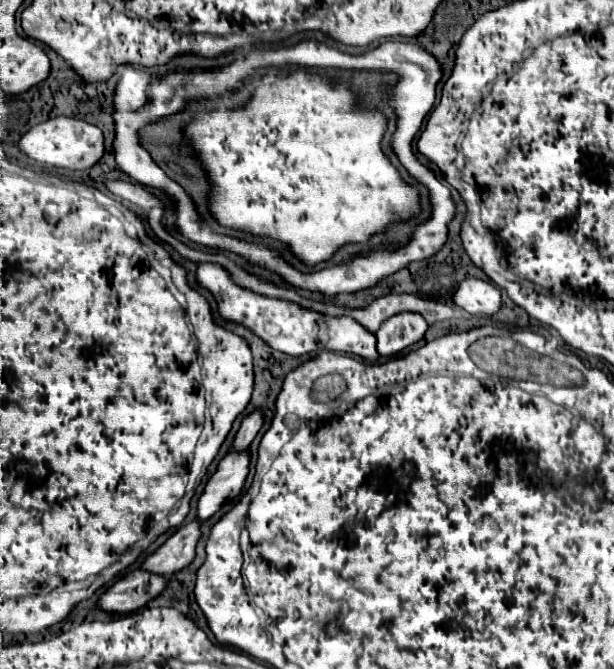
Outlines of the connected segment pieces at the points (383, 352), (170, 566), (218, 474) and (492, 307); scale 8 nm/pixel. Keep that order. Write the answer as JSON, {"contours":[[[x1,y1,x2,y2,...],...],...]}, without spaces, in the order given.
{"contours":[[[400,312,388,318,376,332,380,356,394,356,402,352,404,348,422,340,426,330,428,330,428,324,420,314,414,314,414,312]],[[190,522,178,528,154,554,150,554,142,562,140,570,160,574,160,576,172,576,174,572,186,568,194,560,198,538,200,538,198,522]],[[228,452,228,456,218,464,218,470,210,476,204,486,204,492,198,498,196,518,200,522,214,516,222,504,240,494,248,476,248,464,248,452]],[[480,278,462,280,454,294,454,302,470,314,486,314,486,316,496,314,502,306,500,290,494,284]]]}

